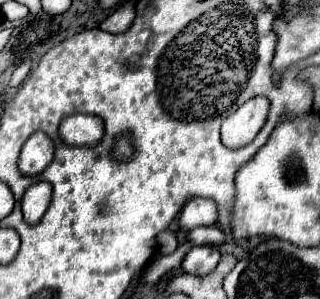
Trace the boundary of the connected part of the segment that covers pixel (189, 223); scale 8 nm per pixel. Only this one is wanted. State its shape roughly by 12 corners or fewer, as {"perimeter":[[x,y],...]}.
{"perimeter":[[191,198],[181,210],[181,230],[217,224],[211,198]]}

